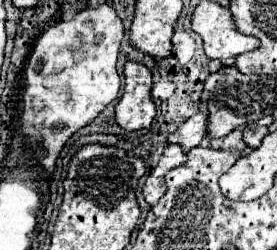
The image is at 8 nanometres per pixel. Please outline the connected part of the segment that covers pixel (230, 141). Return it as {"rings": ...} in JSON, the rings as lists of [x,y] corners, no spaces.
{"rings":[[[232,130],[232,134],[224,136],[224,138],[214,138],[210,140],[210,148],[216,150],[246,150],[246,144],[242,140],[242,130]]]}

